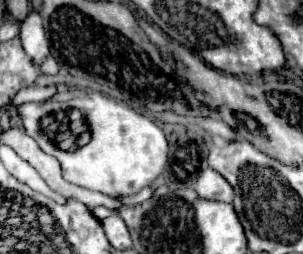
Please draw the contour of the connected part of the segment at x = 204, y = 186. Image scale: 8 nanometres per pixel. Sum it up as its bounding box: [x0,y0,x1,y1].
[194,168,234,202]

